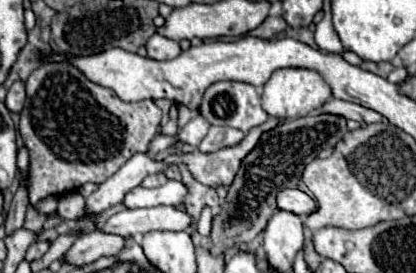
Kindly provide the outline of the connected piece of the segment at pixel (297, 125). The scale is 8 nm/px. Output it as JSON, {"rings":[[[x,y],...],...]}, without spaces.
{"rings":[[[329,114],[293,118],[279,124],[275,130],[261,136],[257,148],[243,160],[225,202],[221,204],[219,216],[213,218],[211,228],[211,254],[221,256],[227,248],[239,242],[251,242],[267,226],[275,212],[275,198],[279,190],[297,188],[301,184],[303,170],[313,162],[319,152],[347,134],[345,118],[333,118]]]}

